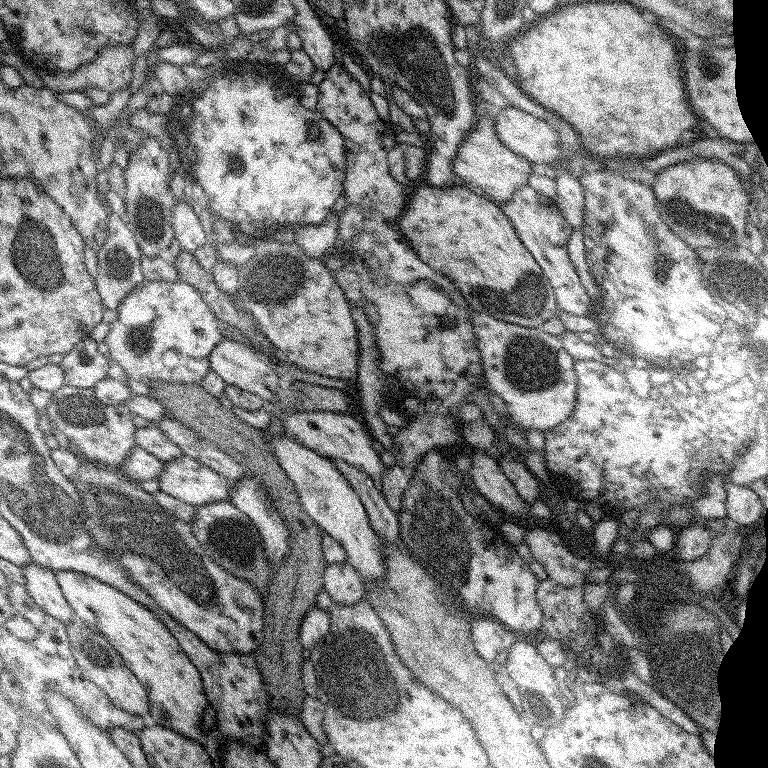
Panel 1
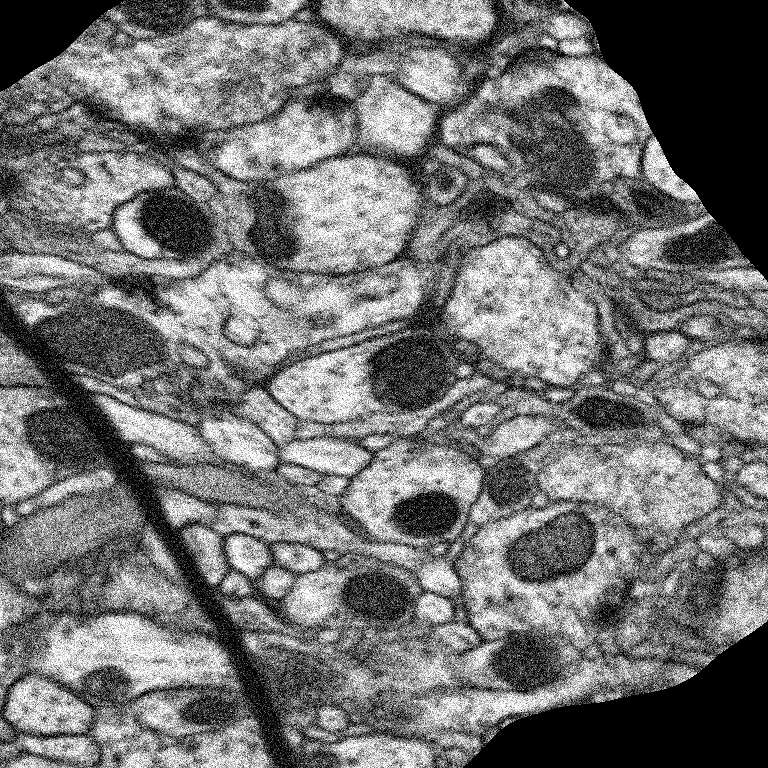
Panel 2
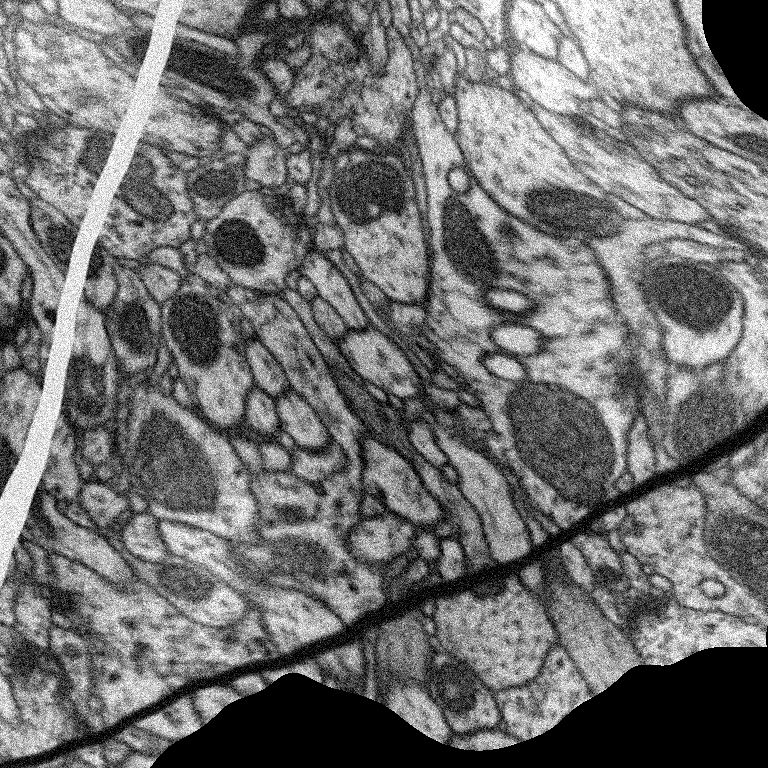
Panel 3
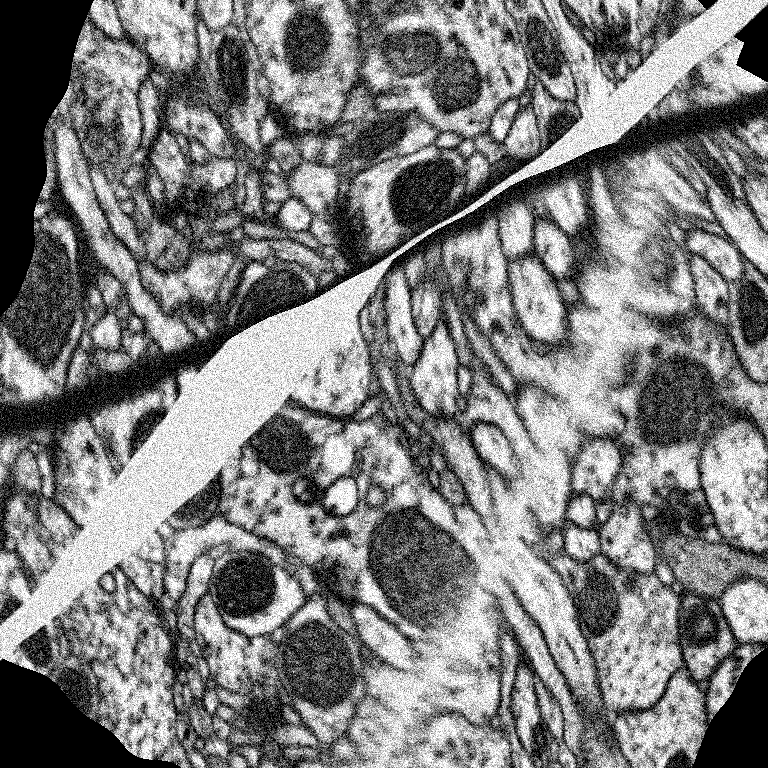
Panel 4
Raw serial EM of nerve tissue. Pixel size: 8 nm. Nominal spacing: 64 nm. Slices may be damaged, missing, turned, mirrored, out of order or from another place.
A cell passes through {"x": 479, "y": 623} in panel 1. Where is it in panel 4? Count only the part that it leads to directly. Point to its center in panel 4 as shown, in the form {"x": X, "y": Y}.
{"x": 552, "y": 717}

